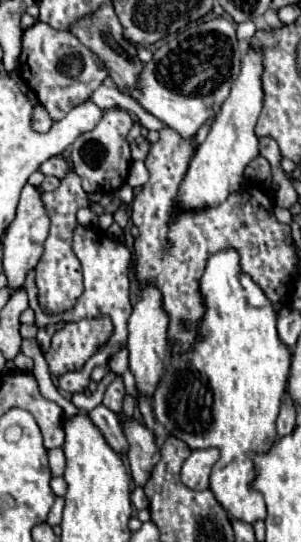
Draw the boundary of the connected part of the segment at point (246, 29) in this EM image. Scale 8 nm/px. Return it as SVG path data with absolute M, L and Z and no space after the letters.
M253 21L237 25L237 39L239 39L239 43L251 43L253 35L255 35L255 25L253 25Z

